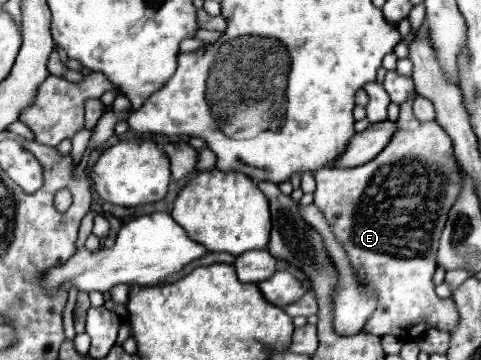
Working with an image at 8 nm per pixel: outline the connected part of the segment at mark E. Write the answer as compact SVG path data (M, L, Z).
M412 102L400 106L396 132L388 146L370 162L356 168L322 168L318 170L314 204L324 210L336 238L346 248L350 262L356 264L360 276L374 286L378 294L378 310L372 314L364 332L374 336L392 334L400 340L418 340L430 328L452 332L460 324L460 314L454 300L436 296L434 272L438 240L448 218L448 210L460 192L460 176L456 174L456 158L450 136L436 122L418 122L412 112Z

